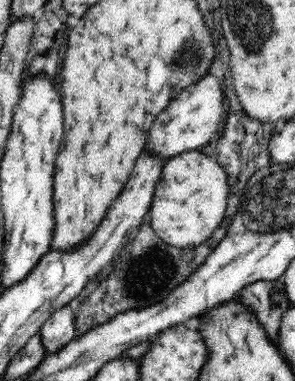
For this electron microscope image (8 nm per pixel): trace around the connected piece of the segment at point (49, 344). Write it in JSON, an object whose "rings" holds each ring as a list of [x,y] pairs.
{"rings":[[[75,304],[63,305],[41,326],[39,332],[47,355],[58,352],[79,336],[75,327],[75,307]]]}

